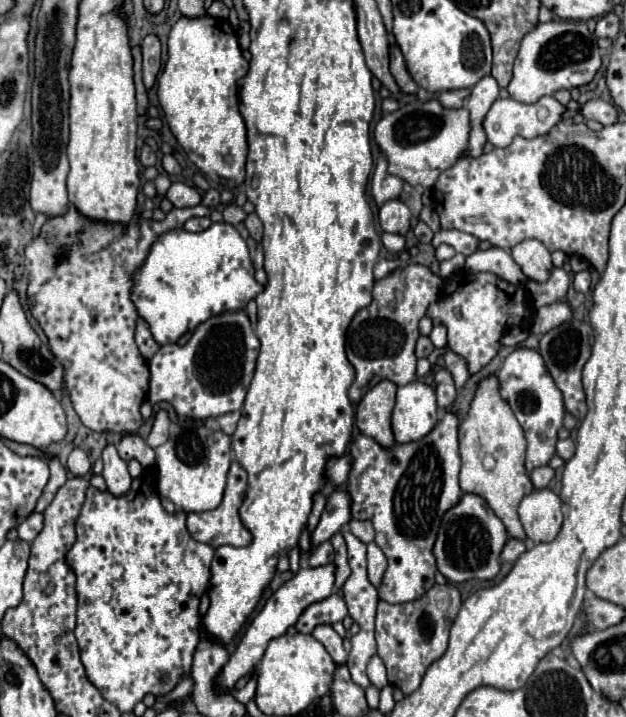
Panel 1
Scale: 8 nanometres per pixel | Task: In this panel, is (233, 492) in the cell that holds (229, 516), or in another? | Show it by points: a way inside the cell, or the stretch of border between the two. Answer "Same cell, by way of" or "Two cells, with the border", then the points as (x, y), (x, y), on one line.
Same cell, by way of (228, 504)

